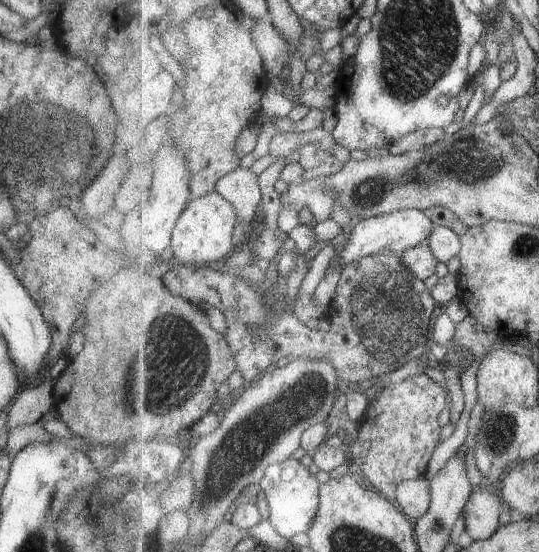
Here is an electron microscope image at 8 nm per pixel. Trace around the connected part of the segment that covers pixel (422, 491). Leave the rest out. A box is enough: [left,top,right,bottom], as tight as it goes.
[394,478,432,521]

